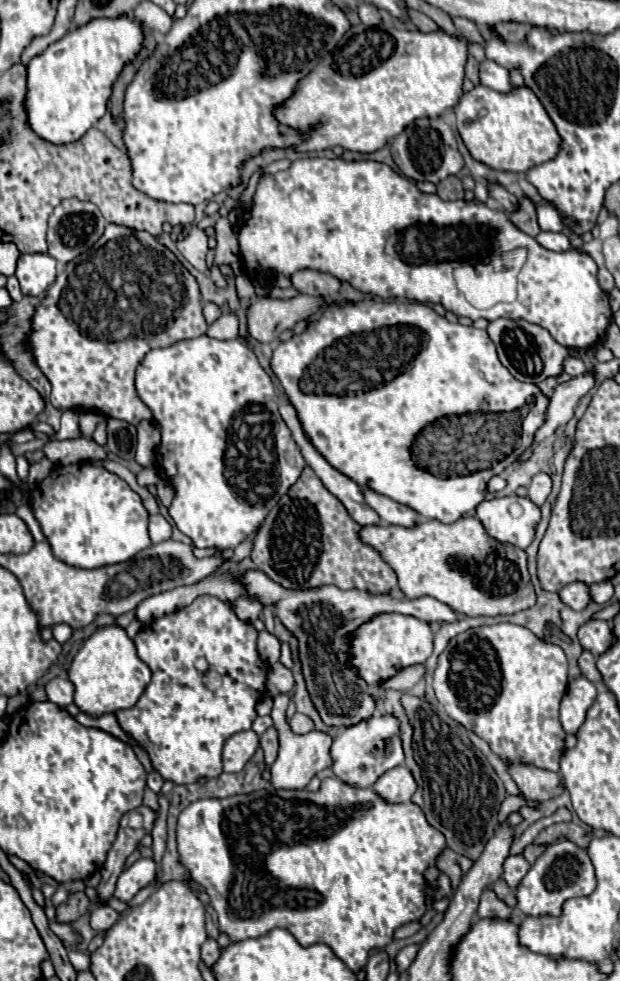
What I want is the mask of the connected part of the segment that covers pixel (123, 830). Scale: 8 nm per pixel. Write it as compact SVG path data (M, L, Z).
M140 806L136 810L142 818L144 818L144 824L142 828L130 828L128 826L128 814L122 818L120 822L120 830L118 830L118 836L116 836L116 842L112 844L110 852L108 852L108 858L104 862L104 868L102 868L102 882L98 884L98 894L100 898L106 902L112 898L114 894L114 886L116 886L116 880L122 872L122 866L126 862L126 858L138 848L140 840L152 832L152 826L154 826L154 820L158 816L156 810L148 808L148 806Z

